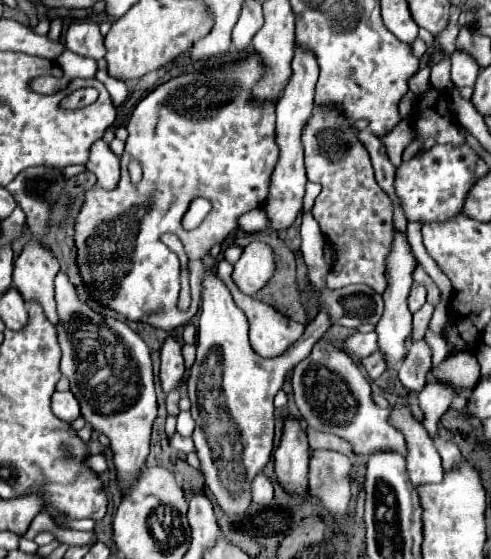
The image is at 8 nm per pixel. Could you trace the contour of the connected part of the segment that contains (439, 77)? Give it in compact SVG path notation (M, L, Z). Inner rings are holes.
M445 56L438 64L431 68L430 82L440 90L451 90L453 84L450 79L451 63L449 56Z

